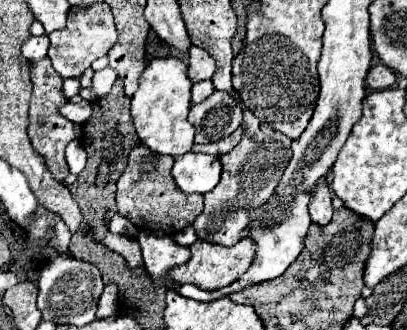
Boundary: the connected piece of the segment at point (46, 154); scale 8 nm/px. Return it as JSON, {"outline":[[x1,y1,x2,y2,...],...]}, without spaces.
{"outline":[[48,58,32,64,32,84,34,84,34,90,32,90,32,98,30,98,28,136,30,136,34,150,44,158,54,180,64,182,64,178,70,174,66,158,64,158,64,148,68,146,68,142,72,142,76,138,76,124,72,124,70,120,62,118,58,114,58,108,62,104,66,104,66,98,62,96,62,78,52,70,52,64]]}

